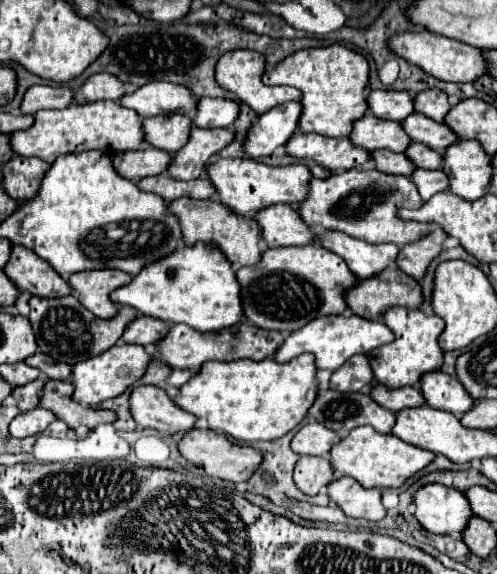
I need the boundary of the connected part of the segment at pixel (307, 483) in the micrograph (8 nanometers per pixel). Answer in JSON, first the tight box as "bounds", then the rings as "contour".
{"bounds":[293,457,335,495],"contour":[[[299,457],[293,469],[293,481],[305,495],[317,495],[319,489],[335,479],[327,457]]]}

